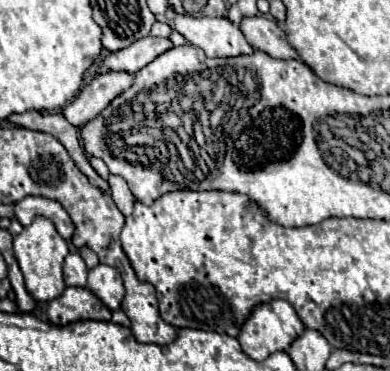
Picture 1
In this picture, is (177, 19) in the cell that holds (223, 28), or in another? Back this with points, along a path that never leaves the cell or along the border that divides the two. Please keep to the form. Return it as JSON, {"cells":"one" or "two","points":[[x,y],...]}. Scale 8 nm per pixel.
{"cells":"one","points":[[200,27]]}

